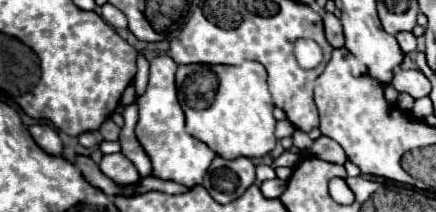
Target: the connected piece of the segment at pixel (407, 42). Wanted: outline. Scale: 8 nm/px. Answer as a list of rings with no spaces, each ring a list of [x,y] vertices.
[[[398,33],[396,41],[404,53],[412,53],[416,49],[416,37],[412,33]]]

